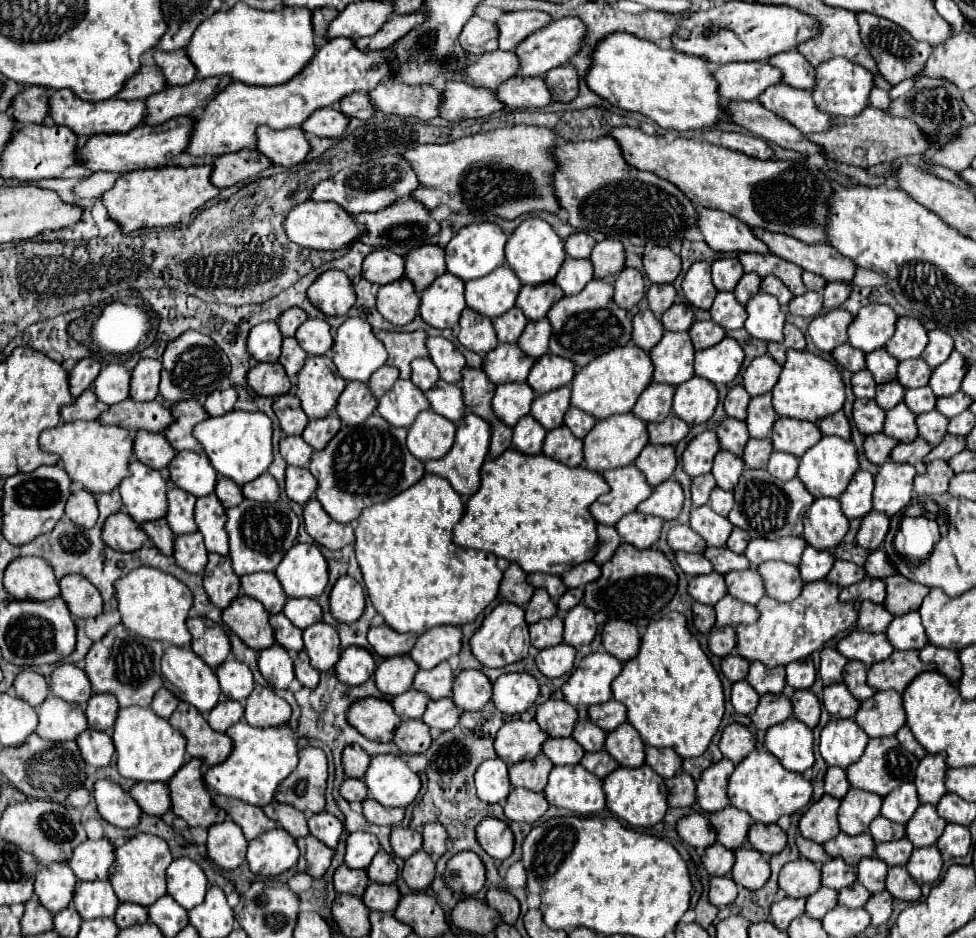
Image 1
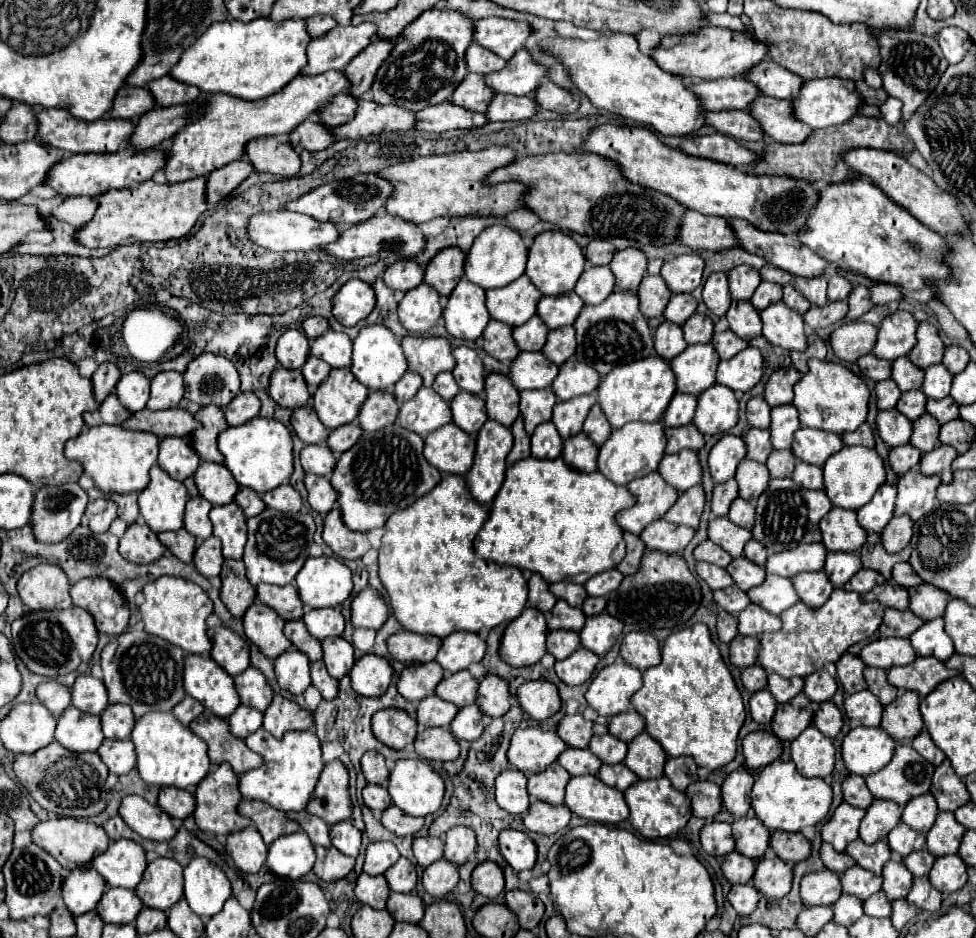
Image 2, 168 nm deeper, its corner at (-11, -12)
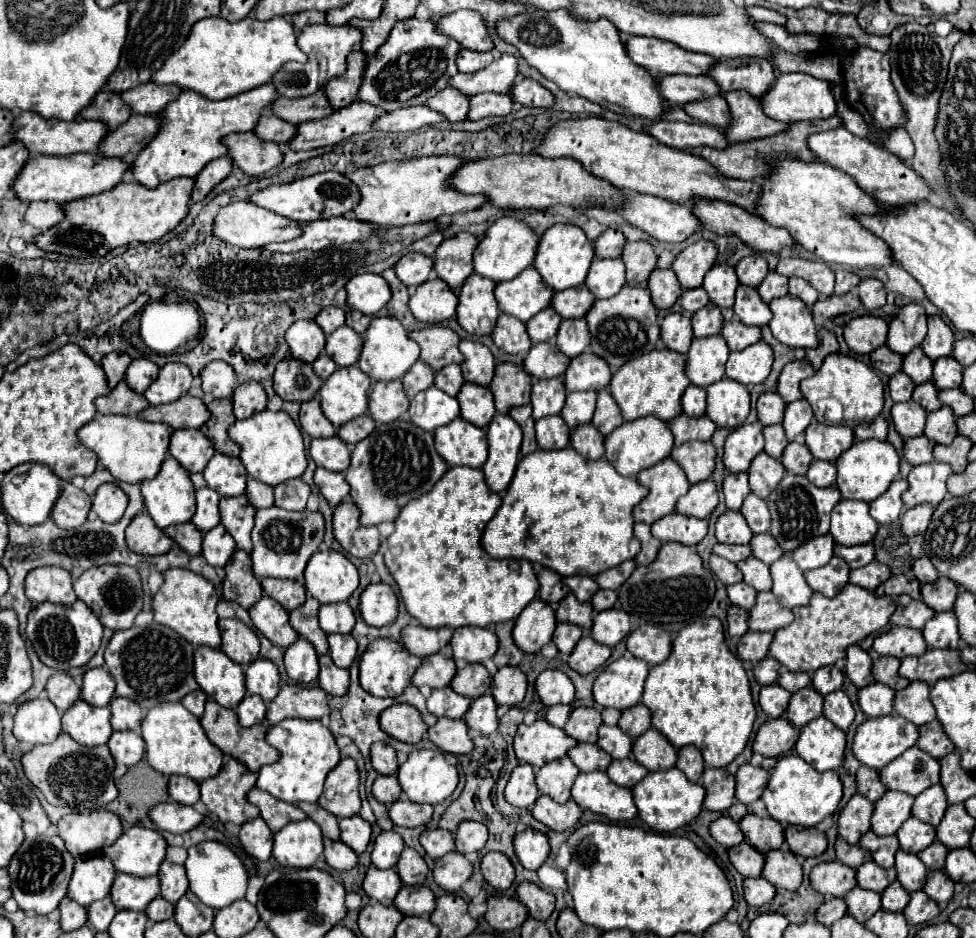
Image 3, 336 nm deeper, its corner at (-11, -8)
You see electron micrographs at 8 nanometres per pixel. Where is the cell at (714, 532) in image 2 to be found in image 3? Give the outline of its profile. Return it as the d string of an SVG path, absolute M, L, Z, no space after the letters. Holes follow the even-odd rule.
M726 511L716 521L716 539L718 543L748 543L752 531L746 525L746 519L740 511Z

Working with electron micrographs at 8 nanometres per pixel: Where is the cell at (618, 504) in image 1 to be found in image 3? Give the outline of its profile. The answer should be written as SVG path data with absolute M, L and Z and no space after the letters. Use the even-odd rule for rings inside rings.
M664 459L654 467L640 471L636 479L648 489L648 495L634 507L634 521L648 525L672 513L678 497L684 495L690 487L680 465L672 459Z

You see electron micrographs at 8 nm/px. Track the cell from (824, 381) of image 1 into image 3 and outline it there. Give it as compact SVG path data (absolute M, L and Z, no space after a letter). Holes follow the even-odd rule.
M832 353L824 359L822 367L808 379L800 383L800 391L804 399L816 407L816 401L822 397L834 397L844 405L844 425L856 427L860 423L870 423L876 419L884 407L884 385L878 379L878 375L860 359L842 355L842 353Z

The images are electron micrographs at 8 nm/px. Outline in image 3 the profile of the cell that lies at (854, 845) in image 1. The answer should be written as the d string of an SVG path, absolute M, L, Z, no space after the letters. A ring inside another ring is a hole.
M872 831L864 833L858 843L862 849L872 853L872 859L876 865L882 865L884 869L890 869L894 865L894 853L898 851L898 839L892 837L878 837Z

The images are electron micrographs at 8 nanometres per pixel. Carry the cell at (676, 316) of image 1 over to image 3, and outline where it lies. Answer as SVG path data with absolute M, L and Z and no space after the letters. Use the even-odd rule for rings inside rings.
M708 303L704 309L696 311L692 315L692 331L694 337L708 337L708 335L718 335L722 329L722 315L720 309L712 303Z

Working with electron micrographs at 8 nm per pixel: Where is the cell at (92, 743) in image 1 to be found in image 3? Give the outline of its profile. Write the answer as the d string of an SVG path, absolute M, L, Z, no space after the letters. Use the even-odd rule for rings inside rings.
M136 731L128 733L112 733L108 747L112 751L112 757L116 763L122 763L126 767L136 765L144 757L144 741Z

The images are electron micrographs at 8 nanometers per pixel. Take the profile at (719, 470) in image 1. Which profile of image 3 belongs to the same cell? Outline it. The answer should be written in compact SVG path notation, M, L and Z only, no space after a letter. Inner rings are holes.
M758 453L752 465L748 467L748 483L750 491L760 499L768 499L768 495L776 489L784 475L784 467L778 459L768 457L766 453Z

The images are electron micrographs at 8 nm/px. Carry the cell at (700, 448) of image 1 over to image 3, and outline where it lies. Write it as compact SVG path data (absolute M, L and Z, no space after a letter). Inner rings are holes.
M758 423L740 425L726 437L722 463L730 473L742 473L748 469L750 461L762 451L762 447L762 427Z

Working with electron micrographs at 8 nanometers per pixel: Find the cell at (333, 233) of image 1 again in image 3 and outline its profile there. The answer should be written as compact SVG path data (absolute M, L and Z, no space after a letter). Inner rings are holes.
M240 201L220 209L220 213L214 219L214 235L236 247L264 247L270 243L282 243L290 241L292 237L298 237L300 225L302 223L296 223L288 217L280 217L278 213L272 213L268 209L260 209L250 201Z

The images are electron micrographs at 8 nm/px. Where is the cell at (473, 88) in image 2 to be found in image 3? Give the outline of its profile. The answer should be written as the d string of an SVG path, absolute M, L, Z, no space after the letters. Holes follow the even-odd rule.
M444 89L436 93L426 105L438 113L442 113L450 123L464 121L468 117L468 101L470 97L464 97L464 93L456 93L456 89Z

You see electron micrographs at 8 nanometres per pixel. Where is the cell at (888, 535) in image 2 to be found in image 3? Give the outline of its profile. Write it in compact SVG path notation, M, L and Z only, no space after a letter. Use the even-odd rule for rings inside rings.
M916 505L908 511L902 513L902 519L900 519L900 531L904 537L914 537L914 535L920 535L926 531L928 523L930 523L930 517L932 517L932 511L934 507L932 505Z

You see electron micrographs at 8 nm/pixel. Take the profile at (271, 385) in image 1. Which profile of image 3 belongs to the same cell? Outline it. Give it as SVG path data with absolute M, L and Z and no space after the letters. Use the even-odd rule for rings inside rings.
M290 357L280 361L280 365L276 365L274 391L286 401L304 403L318 393L320 385L322 381L314 375L312 367L300 363L298 359Z

